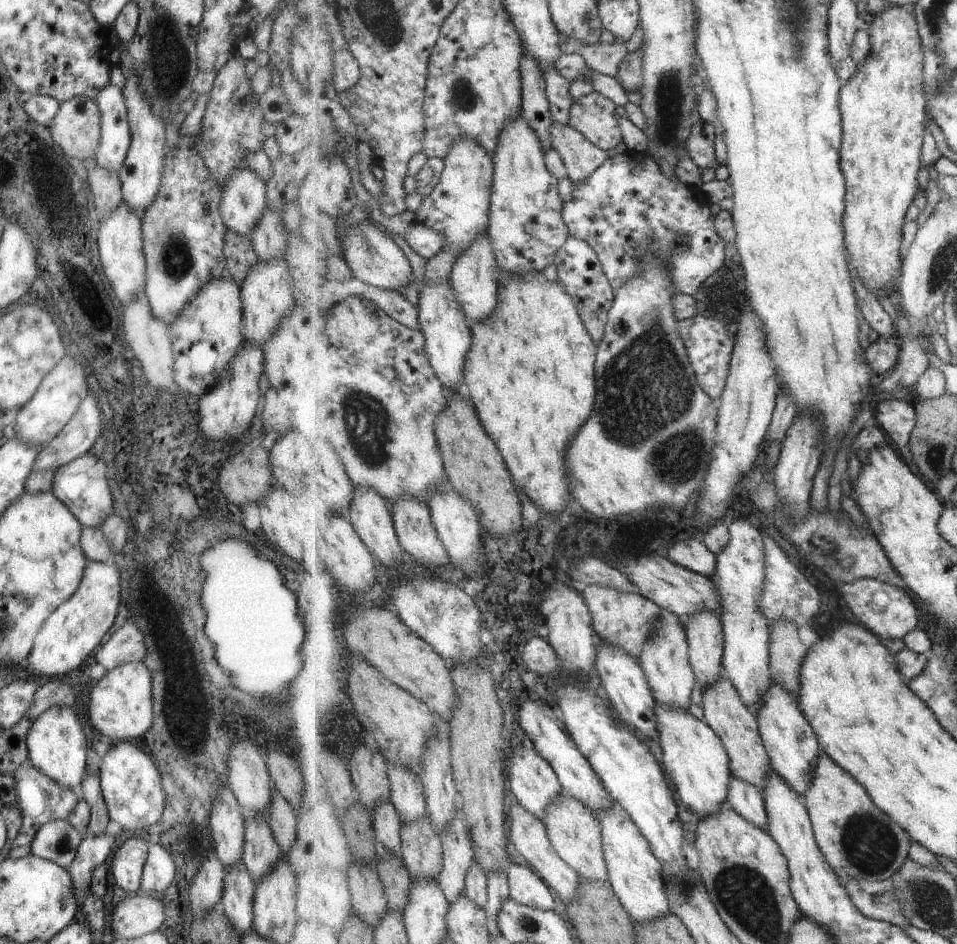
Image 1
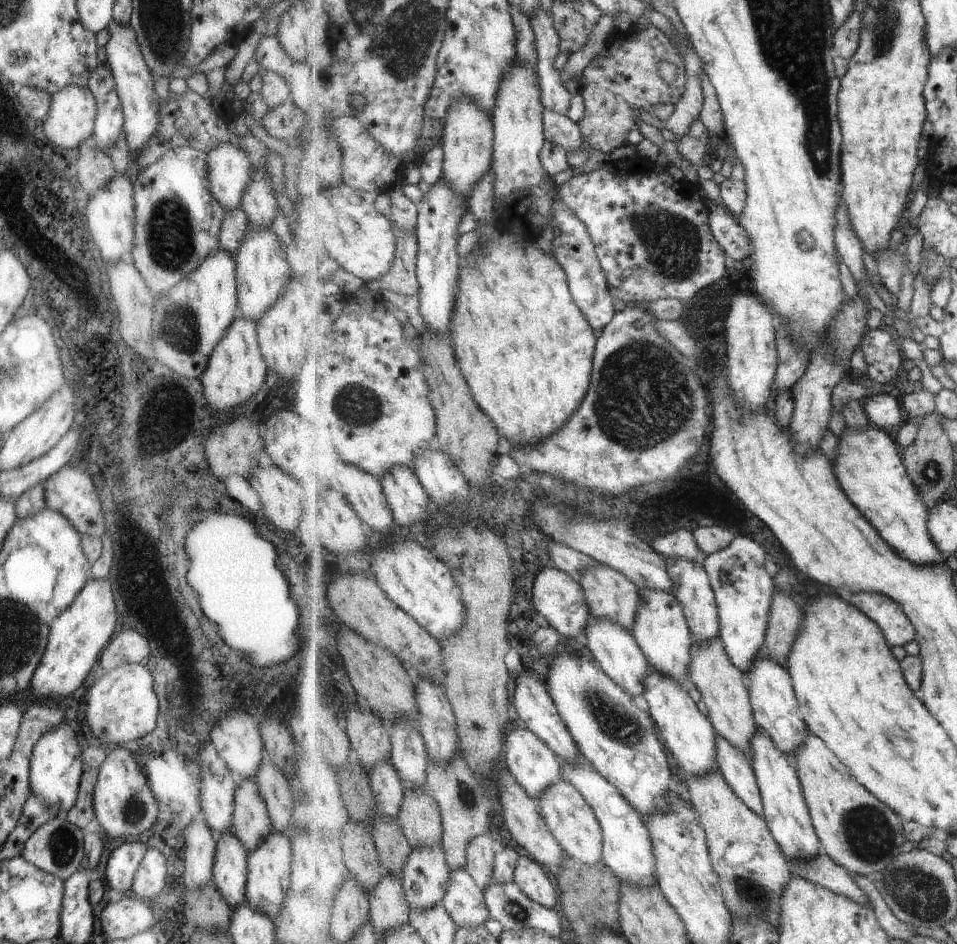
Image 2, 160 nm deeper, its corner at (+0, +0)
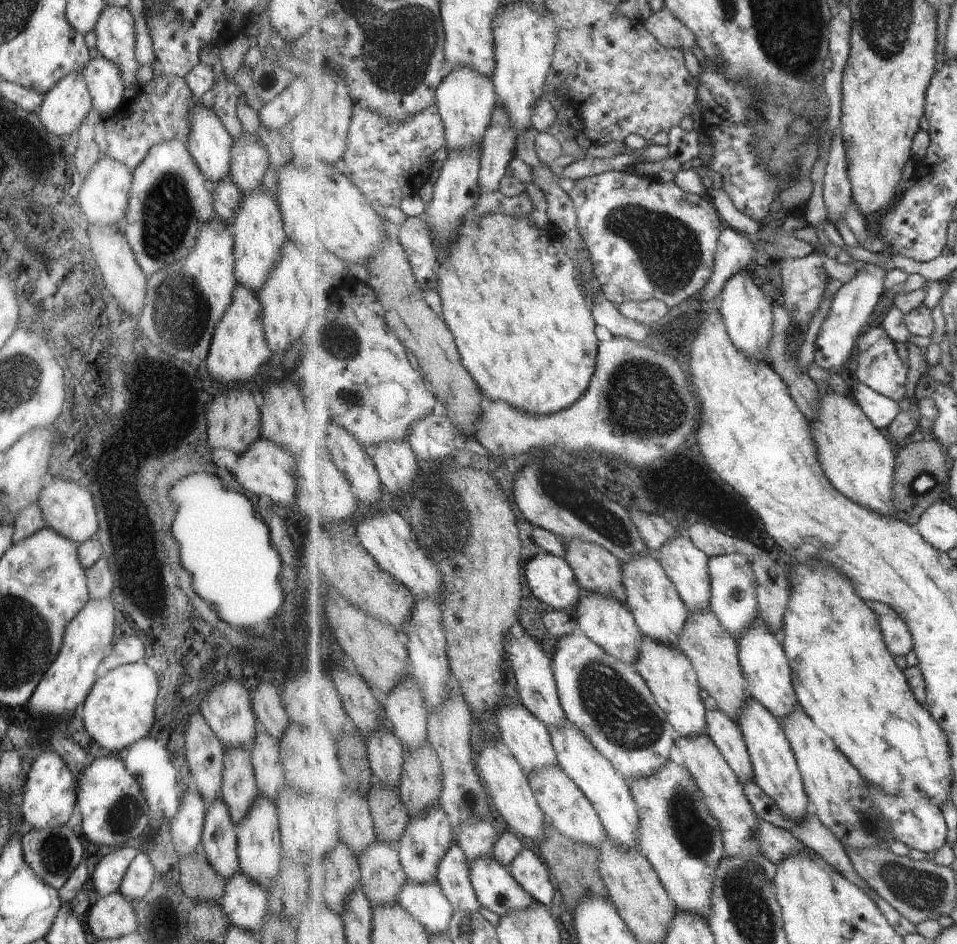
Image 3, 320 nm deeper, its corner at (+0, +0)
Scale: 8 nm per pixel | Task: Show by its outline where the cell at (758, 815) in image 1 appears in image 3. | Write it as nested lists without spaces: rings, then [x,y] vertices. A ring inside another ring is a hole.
[[[719,707],[708,710],[707,734],[724,754],[725,760],[737,773],[744,786],[744,782],[754,778],[754,764],[750,757],[744,731],[740,724],[728,717]]]

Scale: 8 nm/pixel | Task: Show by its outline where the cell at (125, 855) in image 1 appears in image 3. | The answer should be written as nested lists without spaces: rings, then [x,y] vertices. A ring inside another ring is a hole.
[[[119,846],[118,850],[114,849],[101,856],[90,872],[88,886],[92,894],[95,897],[102,897],[117,891],[125,869],[137,853],[132,846]]]

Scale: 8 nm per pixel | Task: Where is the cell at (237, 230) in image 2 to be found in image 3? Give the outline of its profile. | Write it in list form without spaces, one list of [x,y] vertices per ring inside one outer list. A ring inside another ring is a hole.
[[[227,175],[215,184],[211,182],[208,186],[212,194],[214,215],[229,226],[233,222],[233,215],[240,205],[242,193]]]

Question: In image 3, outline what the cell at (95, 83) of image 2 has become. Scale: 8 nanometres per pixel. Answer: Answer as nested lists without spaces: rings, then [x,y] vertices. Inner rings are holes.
[[[101,55],[90,58],[82,68],[92,107],[104,115],[120,103],[124,80],[119,67]]]

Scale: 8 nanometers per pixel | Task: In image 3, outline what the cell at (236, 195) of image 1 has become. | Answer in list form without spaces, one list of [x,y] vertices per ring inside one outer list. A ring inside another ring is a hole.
[[[201,100],[193,103],[186,114],[186,121],[189,125],[187,138],[184,139],[187,150],[199,167],[201,174],[205,178],[205,182],[209,185],[211,182],[215,184],[225,175],[229,177],[229,155],[232,145],[233,136],[230,135],[225,127],[221,124],[217,113],[205,107]]]

